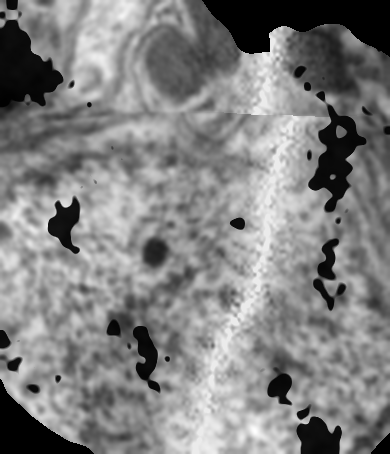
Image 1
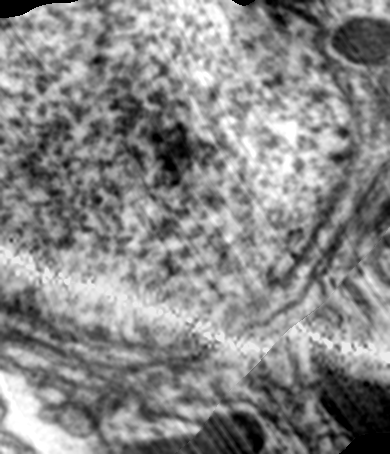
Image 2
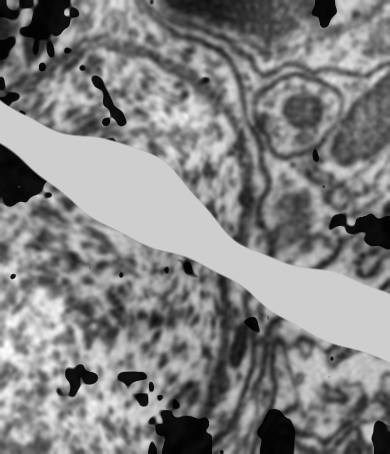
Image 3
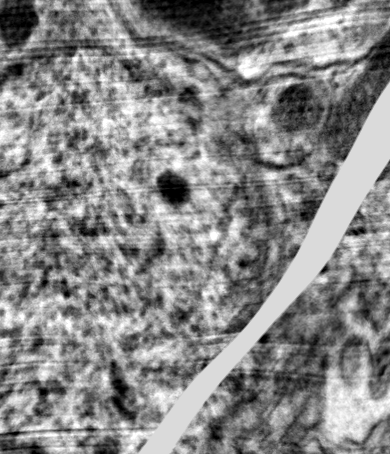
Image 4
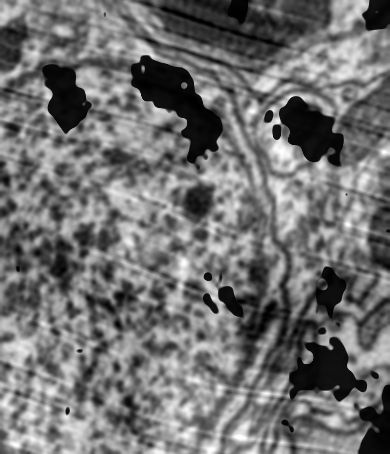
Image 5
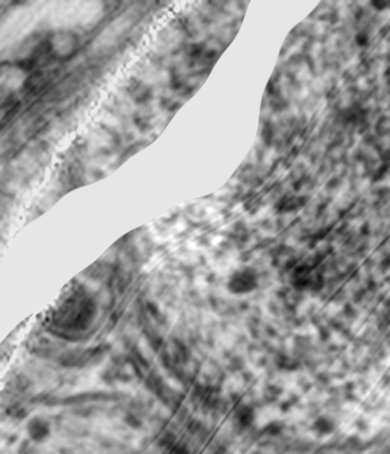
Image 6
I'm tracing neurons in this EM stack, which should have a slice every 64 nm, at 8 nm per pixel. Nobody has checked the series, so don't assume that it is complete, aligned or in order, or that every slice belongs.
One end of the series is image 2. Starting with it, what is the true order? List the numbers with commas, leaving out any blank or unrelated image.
2, 6, 1, 4, 5, 3

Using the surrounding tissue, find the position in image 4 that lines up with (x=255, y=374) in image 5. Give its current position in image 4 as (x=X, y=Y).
(x=262, y=385)

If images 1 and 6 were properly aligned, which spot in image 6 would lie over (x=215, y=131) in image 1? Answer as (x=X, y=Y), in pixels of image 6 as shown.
(x=109, y=276)

